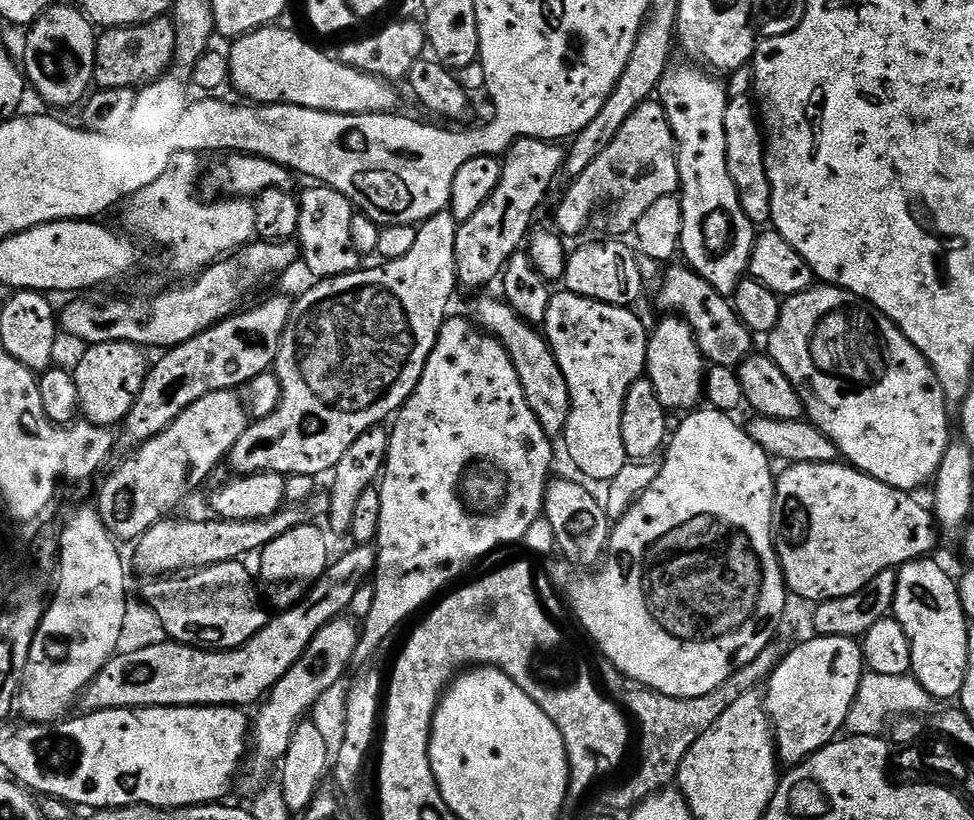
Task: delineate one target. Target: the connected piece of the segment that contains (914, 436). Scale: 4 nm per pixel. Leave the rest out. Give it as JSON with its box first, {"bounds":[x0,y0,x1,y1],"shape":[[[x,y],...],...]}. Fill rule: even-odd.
{"bounds":[766,286,950,494],"shape":[[[813,286],[804,292],[787,297],[781,303],[778,322],[774,326],[774,330],[767,333],[766,340],[768,340],[767,355],[771,356],[774,363],[779,366],[782,374],[786,374],[786,378],[790,378],[790,382],[802,398],[807,419],[815,428],[822,430],[822,434],[826,434],[826,438],[830,438],[830,442],[834,442],[841,457],[851,467],[866,473],[867,476],[878,478],[878,482],[886,482],[886,486],[894,486],[909,494],[915,493],[917,491],[915,488],[922,487],[927,480],[928,483],[935,481],[936,472],[942,466],[942,458],[950,443],[948,400],[942,394],[942,386],[938,382],[930,362],[913,346],[910,338],[906,338],[906,334],[902,334],[902,330],[898,330],[896,323],[890,318],[886,318],[886,314],[882,314],[874,305],[868,304],[852,292],[831,286]]]}

